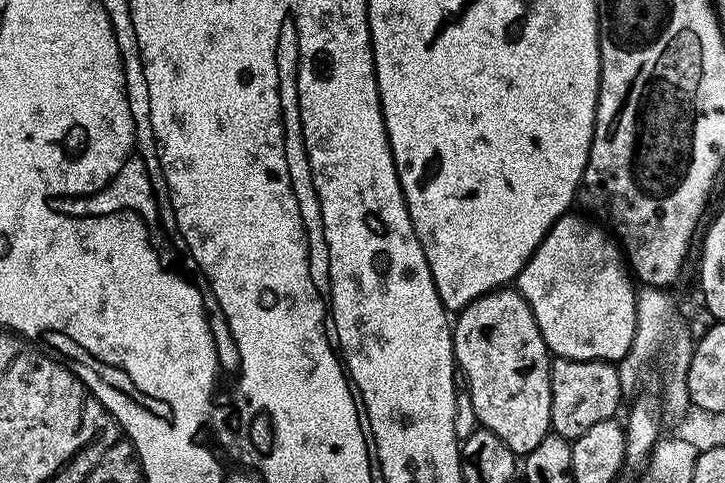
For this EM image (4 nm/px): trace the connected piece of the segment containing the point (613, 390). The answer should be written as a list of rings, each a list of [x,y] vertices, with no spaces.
[[[553,359],[550,394],[551,431],[567,440],[577,440],[586,434],[586,430],[590,430],[590,426],[606,422],[617,415],[622,395],[619,367],[606,360]]]

